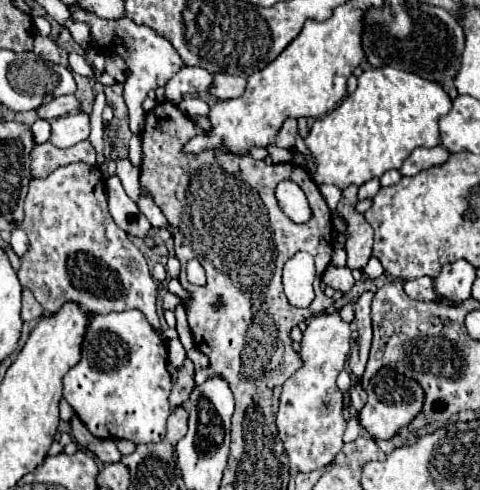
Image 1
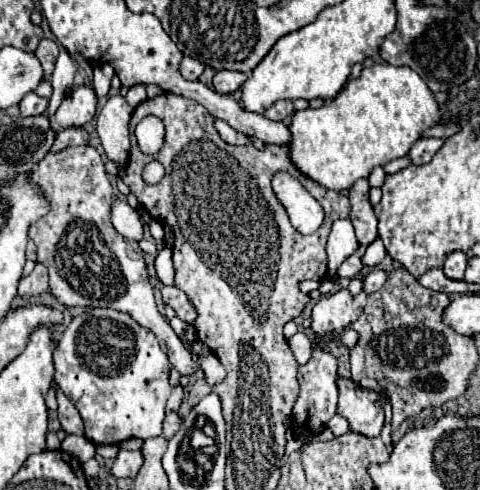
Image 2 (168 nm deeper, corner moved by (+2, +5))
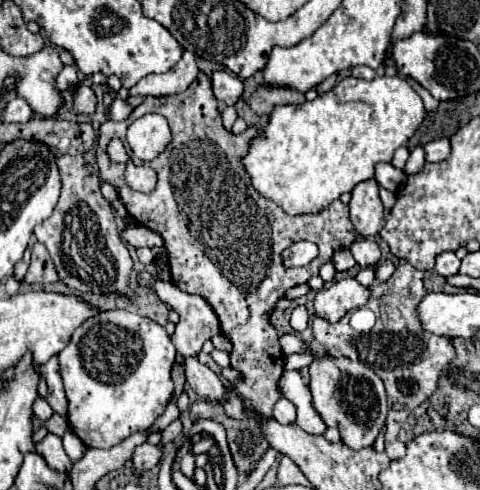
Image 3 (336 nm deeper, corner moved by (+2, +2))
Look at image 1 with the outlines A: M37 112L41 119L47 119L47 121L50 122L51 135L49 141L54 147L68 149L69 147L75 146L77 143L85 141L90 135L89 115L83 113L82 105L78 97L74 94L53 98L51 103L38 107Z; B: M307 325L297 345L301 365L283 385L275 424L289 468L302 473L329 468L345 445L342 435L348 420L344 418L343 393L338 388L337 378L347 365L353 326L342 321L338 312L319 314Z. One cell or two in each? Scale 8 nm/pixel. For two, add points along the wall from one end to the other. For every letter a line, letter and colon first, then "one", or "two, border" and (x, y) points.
A: two, border (82, 111), (67, 113), (63, 116), (51, 118), (48, 121)
B: one

